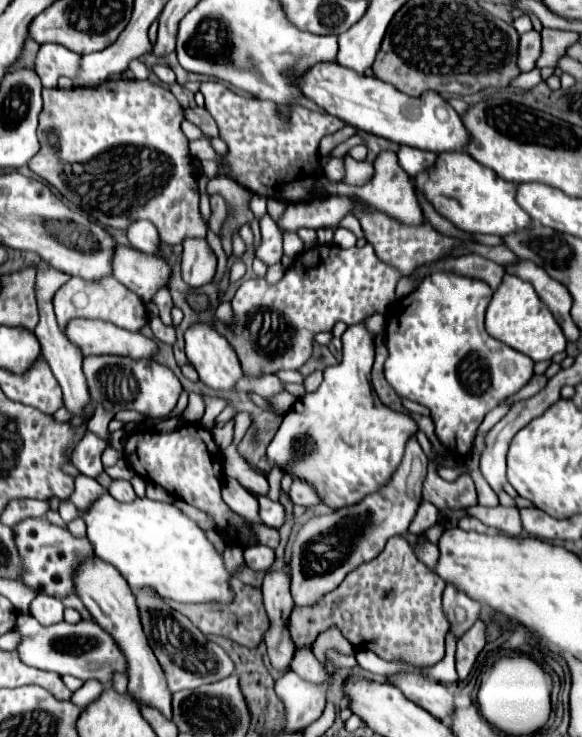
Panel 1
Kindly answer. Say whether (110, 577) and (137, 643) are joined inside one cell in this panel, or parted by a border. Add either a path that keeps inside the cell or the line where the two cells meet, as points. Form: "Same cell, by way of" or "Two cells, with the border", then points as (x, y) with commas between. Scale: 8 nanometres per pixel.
Same cell, by way of (137, 635)

